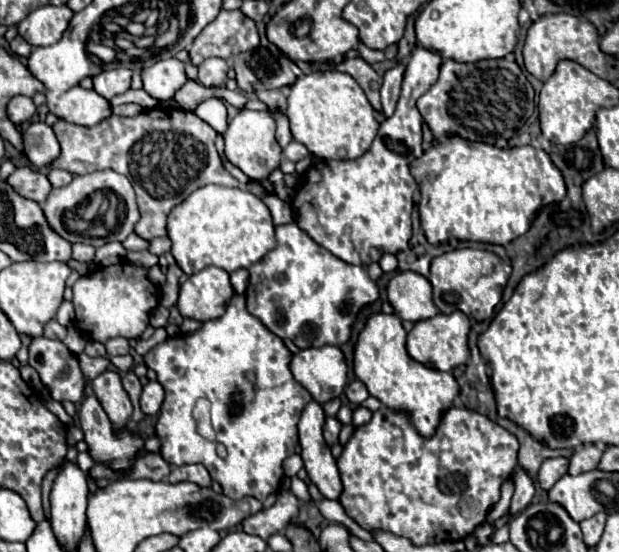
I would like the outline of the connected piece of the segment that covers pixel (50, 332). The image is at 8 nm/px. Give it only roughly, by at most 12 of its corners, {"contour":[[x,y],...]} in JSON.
{"contour":[[54,319],[46,325],[44,337],[64,341],[66,327]]}

